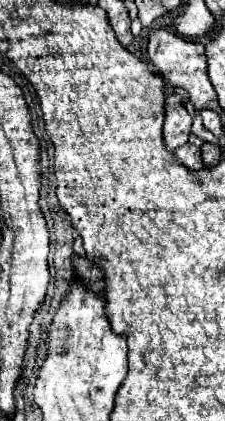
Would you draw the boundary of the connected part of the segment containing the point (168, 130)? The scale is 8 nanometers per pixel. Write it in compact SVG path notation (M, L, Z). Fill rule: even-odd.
M174 93L168 95L164 101L164 127L162 127L164 147L168 151L174 151L180 145L184 145L190 137L190 127L192 127L192 117L180 103L180 97Z

